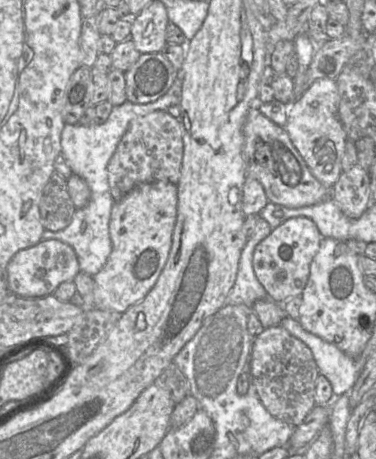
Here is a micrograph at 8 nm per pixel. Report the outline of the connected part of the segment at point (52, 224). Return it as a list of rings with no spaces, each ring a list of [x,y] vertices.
[[[53,172],[46,183],[39,203],[43,227],[49,231],[66,228],[76,212],[67,188],[67,178]]]

